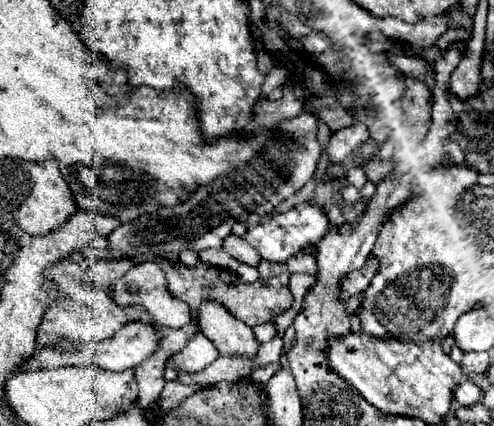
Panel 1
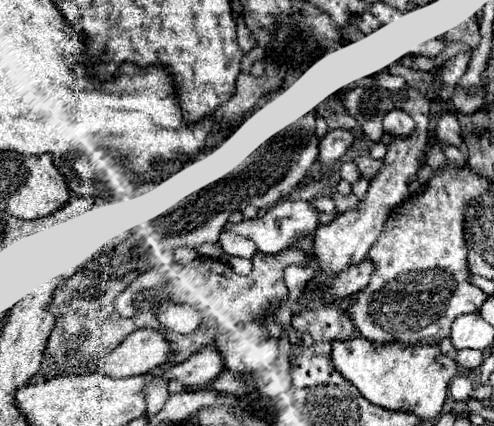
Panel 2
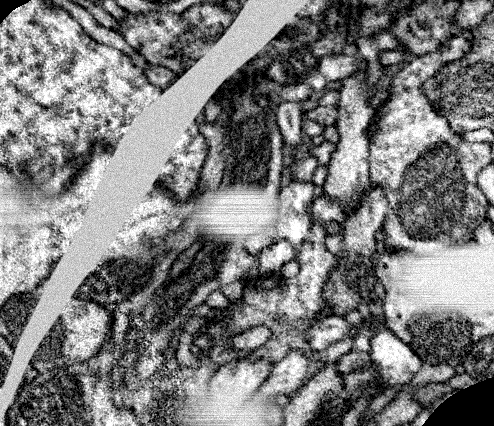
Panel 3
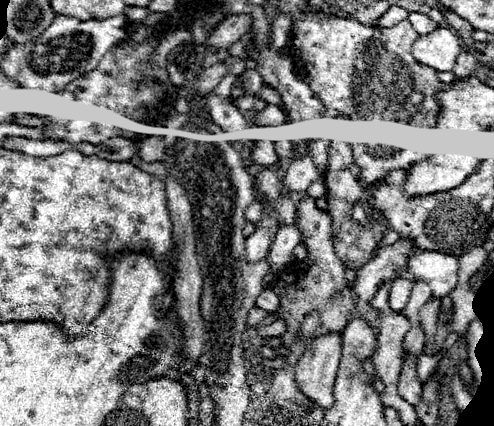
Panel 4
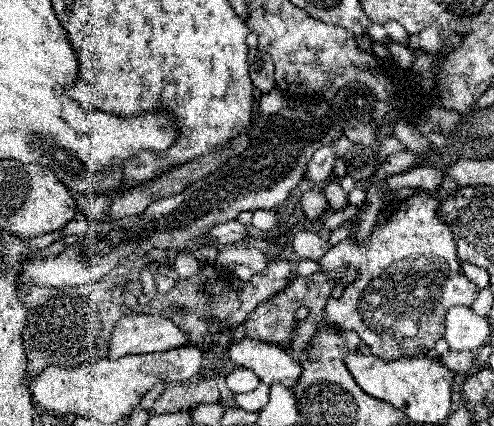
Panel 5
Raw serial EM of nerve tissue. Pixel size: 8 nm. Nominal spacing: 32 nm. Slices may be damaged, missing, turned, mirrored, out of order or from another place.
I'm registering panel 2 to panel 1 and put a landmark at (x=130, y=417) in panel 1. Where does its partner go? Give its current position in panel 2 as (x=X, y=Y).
(x=136, y=425)

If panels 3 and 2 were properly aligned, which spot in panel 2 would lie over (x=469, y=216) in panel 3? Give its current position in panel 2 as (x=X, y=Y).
(x=424, y=337)

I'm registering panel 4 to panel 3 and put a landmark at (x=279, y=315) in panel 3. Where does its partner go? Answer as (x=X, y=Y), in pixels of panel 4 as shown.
(x=315, y=295)

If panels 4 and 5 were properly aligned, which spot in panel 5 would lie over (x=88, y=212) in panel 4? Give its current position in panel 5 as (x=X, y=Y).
(x=197, y=63)

